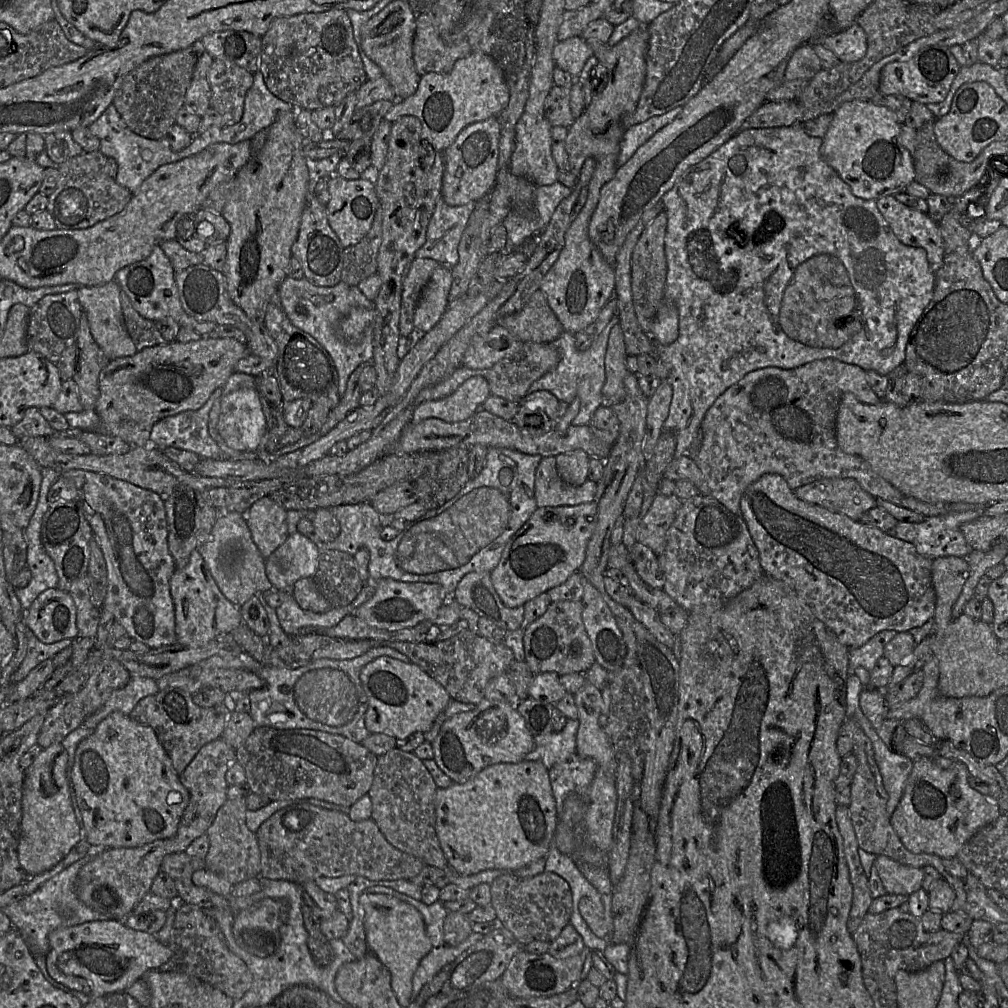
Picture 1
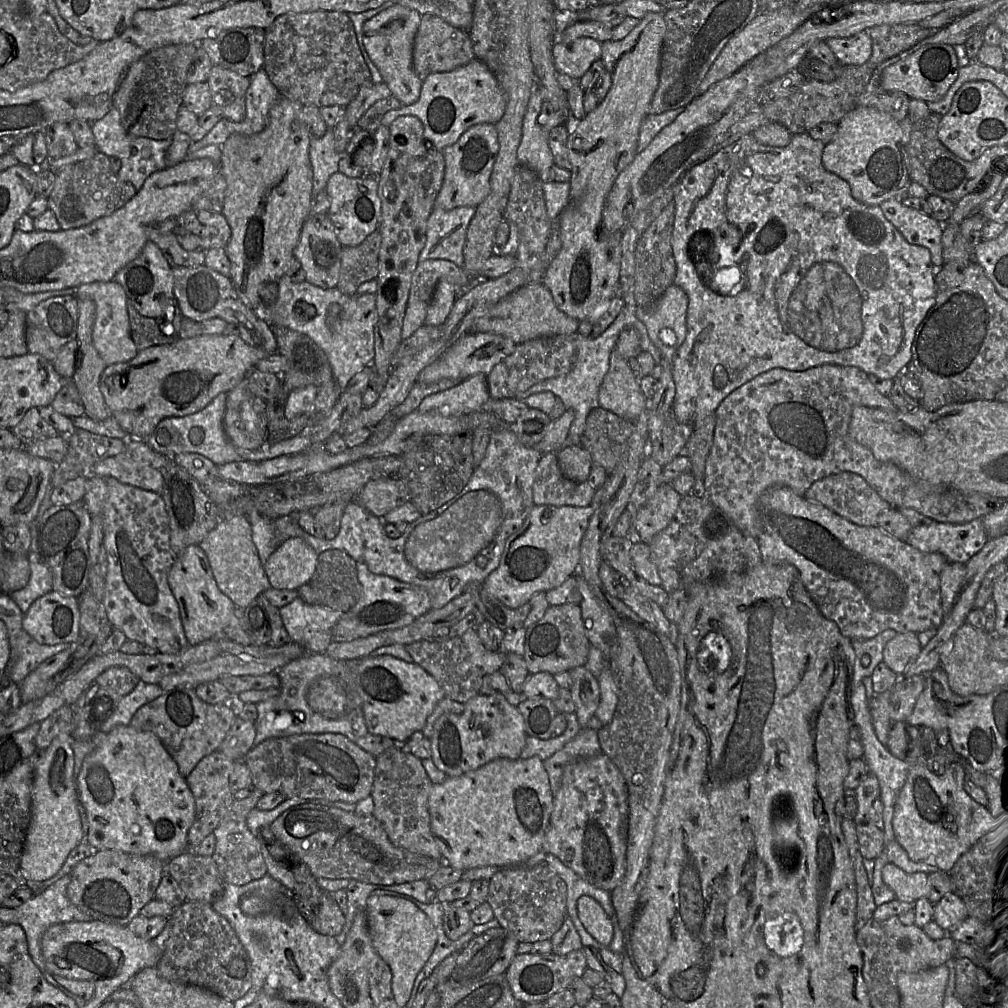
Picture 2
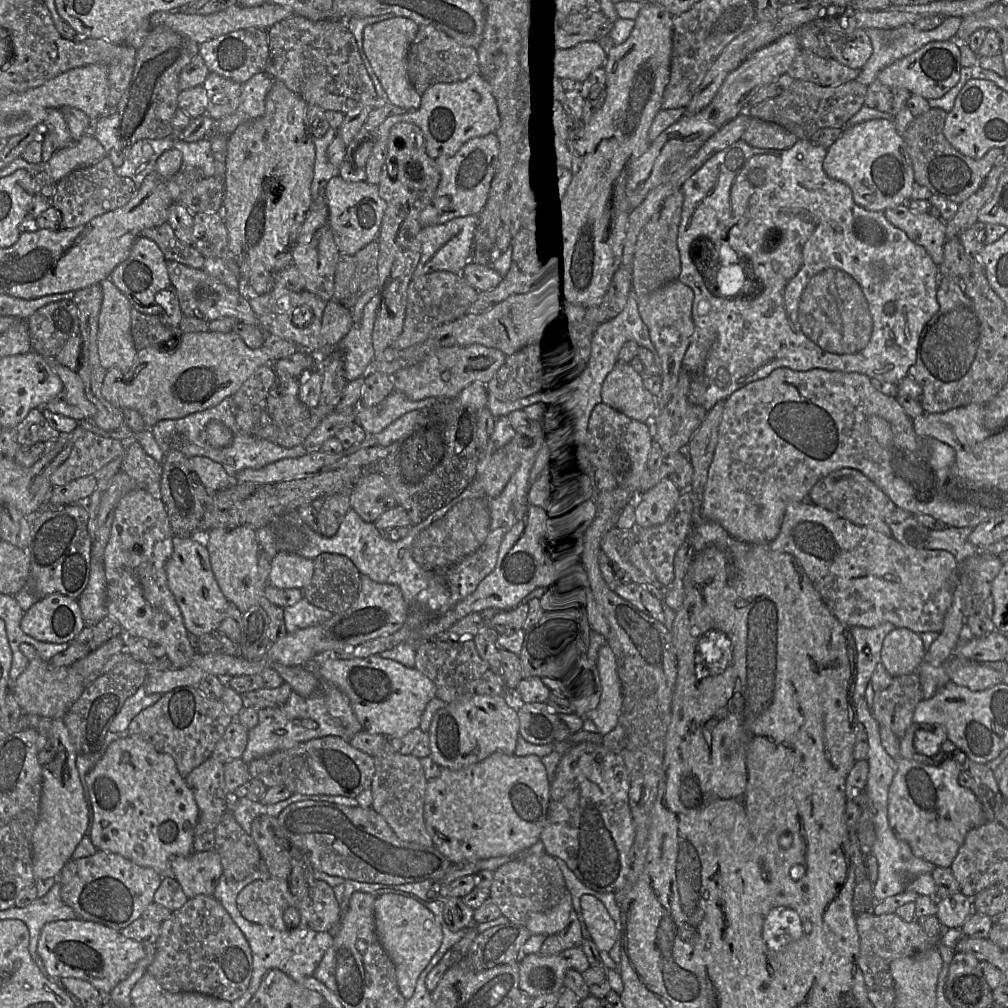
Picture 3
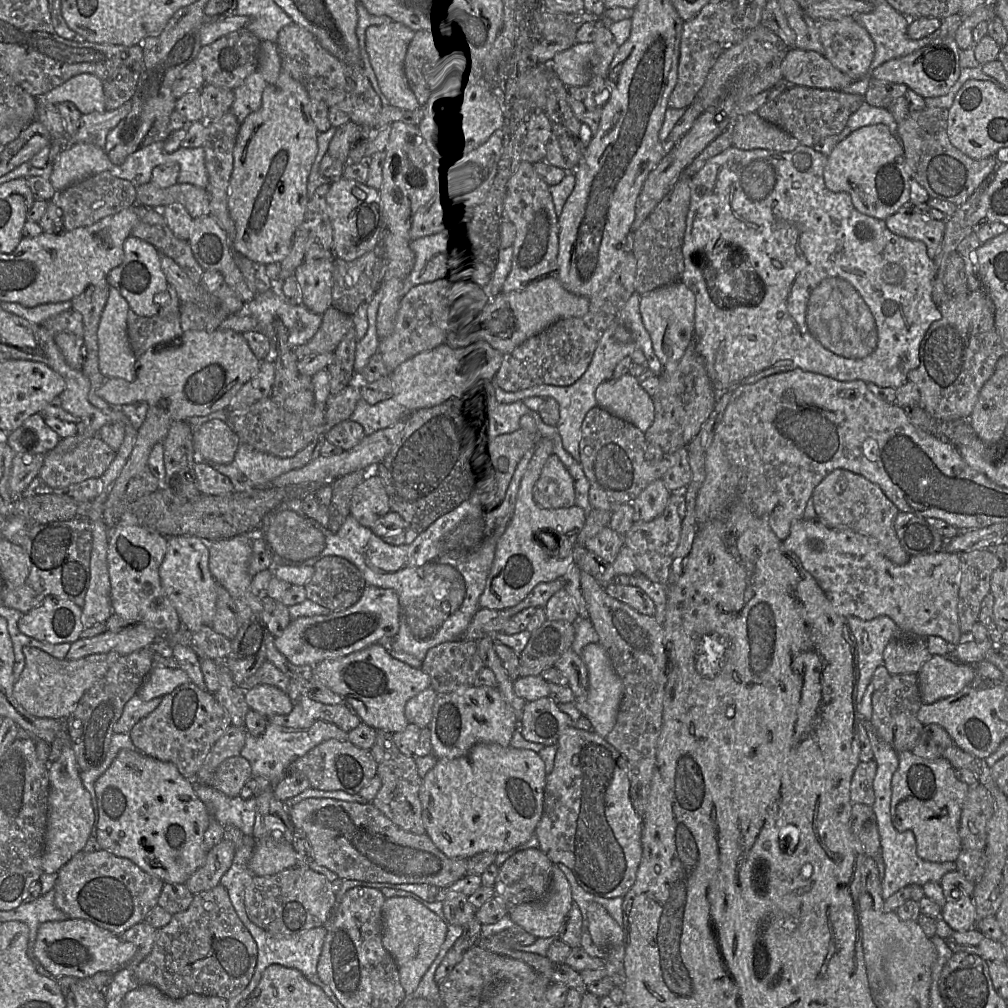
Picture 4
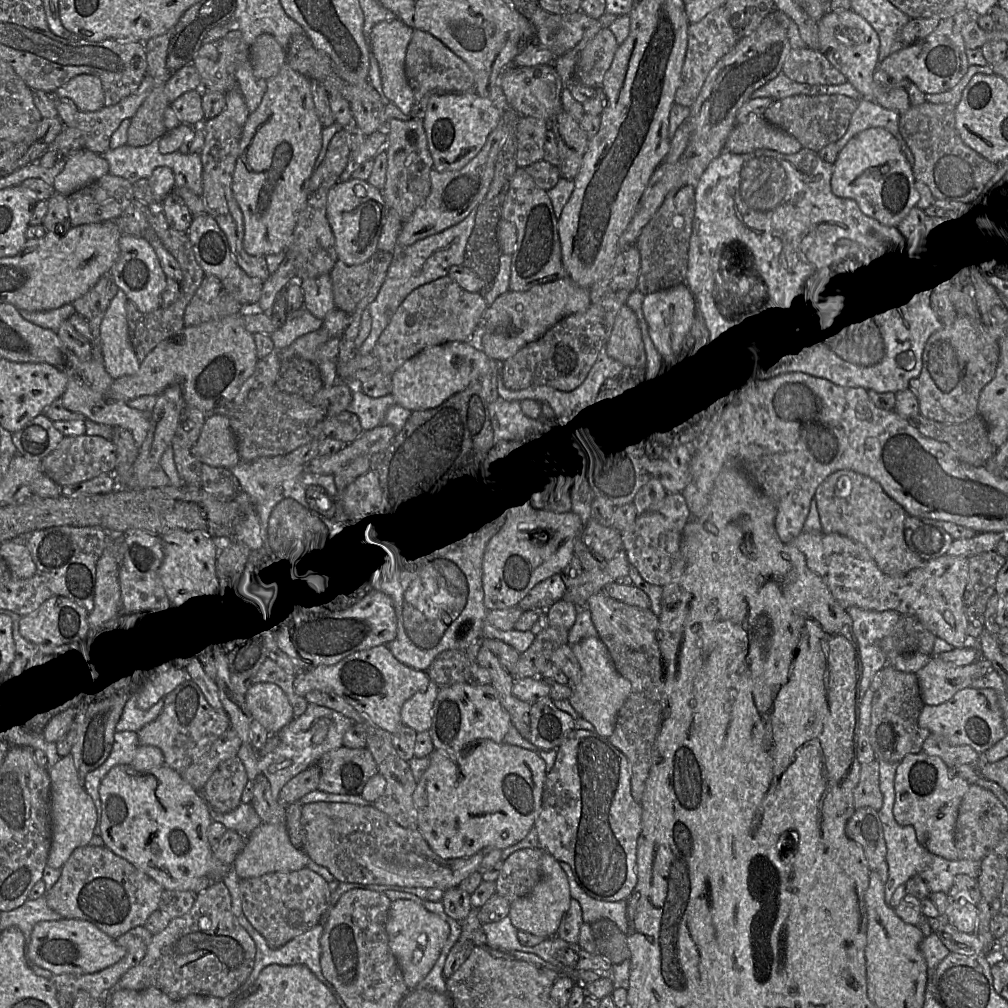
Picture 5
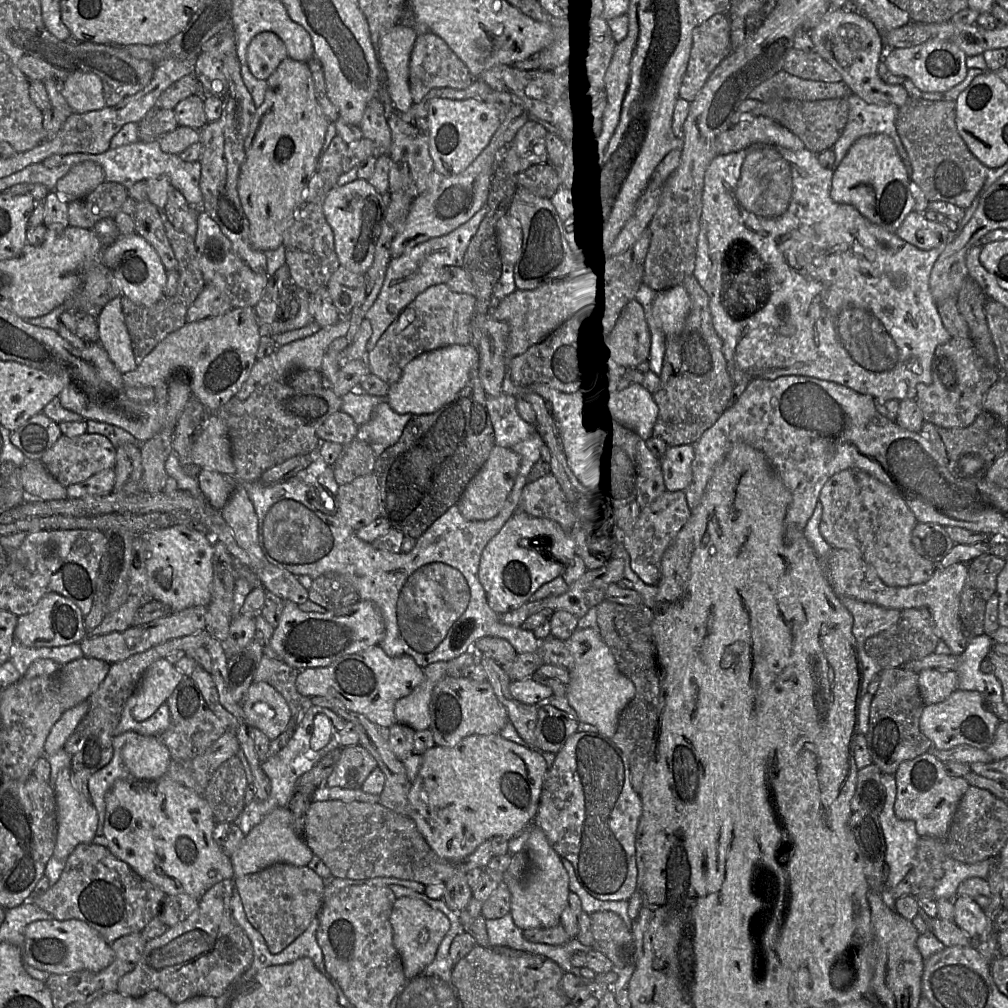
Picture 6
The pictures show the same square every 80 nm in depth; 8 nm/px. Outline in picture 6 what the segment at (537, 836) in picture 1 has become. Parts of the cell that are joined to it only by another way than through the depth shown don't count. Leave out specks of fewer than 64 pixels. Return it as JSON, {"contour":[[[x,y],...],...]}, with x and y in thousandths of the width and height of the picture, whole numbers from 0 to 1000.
{"contour":[[[469,728],[450,741],[431,740],[419,749],[418,761],[405,787],[406,811],[436,850],[459,852],[479,835],[490,830],[504,834],[524,817],[529,817],[542,764],[542,755],[536,745],[502,734],[496,728]]]}

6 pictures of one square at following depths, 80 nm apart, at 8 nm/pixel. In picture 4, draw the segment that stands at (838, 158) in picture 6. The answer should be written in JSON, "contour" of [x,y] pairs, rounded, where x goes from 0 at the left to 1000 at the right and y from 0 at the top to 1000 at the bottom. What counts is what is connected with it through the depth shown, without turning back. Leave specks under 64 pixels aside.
{"contour":[[[857,99],[852,108],[843,114],[838,126],[831,133],[831,142],[847,129],[867,123],[878,123],[883,131],[891,137],[891,122],[887,119],[883,110],[878,107],[864,105]]]}

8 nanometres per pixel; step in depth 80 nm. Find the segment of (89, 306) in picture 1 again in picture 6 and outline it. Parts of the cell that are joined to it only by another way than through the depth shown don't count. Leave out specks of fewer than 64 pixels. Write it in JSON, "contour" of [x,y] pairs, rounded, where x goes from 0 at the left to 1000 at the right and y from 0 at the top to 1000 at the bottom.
{"contour":[[[121,293],[116,294],[102,305],[96,319],[98,340],[106,348],[114,364],[122,371],[135,366],[137,362],[124,321],[120,295]]]}

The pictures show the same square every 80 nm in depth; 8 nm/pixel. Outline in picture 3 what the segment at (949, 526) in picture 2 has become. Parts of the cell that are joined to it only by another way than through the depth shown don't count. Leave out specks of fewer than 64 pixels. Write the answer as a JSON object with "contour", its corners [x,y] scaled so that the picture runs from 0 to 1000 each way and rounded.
{"contour":[[[938,523],[935,526],[923,526],[918,538],[922,546],[938,546],[946,551],[950,560],[971,547],[971,544],[961,537],[965,524]]]}

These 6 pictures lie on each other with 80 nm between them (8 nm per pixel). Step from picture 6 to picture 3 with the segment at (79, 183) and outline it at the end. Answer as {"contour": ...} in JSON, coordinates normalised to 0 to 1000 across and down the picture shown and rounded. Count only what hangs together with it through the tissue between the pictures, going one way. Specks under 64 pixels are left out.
{"contour":[[[85,133],[67,146],[56,149],[44,168],[57,182],[72,169],[95,163],[106,154],[97,139],[91,133]]]}

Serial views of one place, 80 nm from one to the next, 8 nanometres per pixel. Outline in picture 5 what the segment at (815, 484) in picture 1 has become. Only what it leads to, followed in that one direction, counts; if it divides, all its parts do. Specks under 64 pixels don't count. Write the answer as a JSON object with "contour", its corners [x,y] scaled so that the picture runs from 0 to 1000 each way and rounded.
{"contour":[[[831,466],[813,481],[808,495],[811,499],[815,528],[831,529],[855,540],[876,568],[883,571],[894,571],[917,559],[917,556],[900,543],[897,536],[896,523],[901,510],[877,488],[872,479],[861,472],[845,466]]]}

